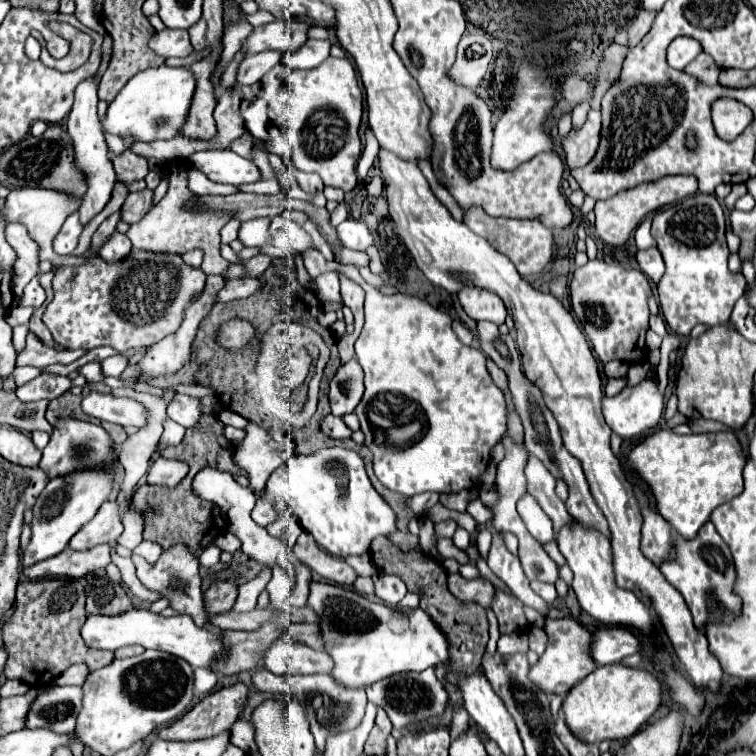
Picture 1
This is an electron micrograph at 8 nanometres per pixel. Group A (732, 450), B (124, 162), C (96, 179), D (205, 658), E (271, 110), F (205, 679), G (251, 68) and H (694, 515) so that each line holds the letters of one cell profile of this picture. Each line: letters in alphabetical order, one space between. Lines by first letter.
A H
B
C
D
E
F
G

